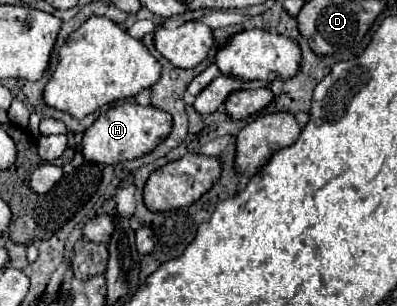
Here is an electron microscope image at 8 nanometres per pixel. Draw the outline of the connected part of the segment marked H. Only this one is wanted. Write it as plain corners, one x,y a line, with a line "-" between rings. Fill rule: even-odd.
123,103
107,109
101,113
95,123
85,131
81,141
81,151
87,161
103,163
103,165
117,165
123,161
131,161
143,157
163,141
171,133
171,115
163,113
155,107
141,107
137,103

